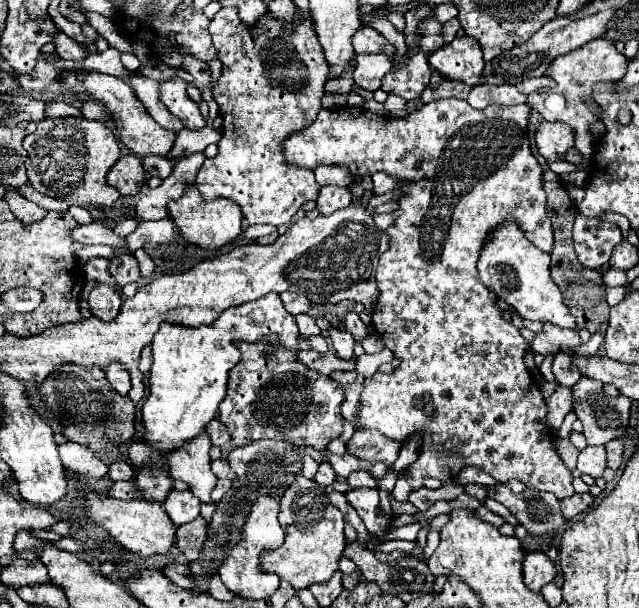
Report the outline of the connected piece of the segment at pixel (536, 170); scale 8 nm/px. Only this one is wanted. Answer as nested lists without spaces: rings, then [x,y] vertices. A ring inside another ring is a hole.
[[[461,99],[431,101],[403,119],[377,117],[371,111],[353,107],[321,109],[309,127],[295,131],[281,143],[287,165],[309,169],[319,165],[343,165],[353,177],[383,171],[405,179],[405,183],[399,185],[401,195],[393,201],[397,209],[391,213],[395,223],[387,229],[389,251],[381,255],[375,275],[379,299],[373,311],[373,327],[385,347],[399,359],[399,367],[391,374],[377,372],[365,379],[355,421],[359,427],[377,429],[399,443],[405,443],[413,433],[421,433],[417,461],[405,471],[399,471],[399,477],[411,483],[411,491],[421,489],[427,477],[449,483],[461,469],[475,465],[497,483],[519,479],[529,489],[551,491],[559,499],[575,493],[571,471],[557,455],[555,441],[545,423],[547,403],[523,363],[529,343],[515,325],[501,319],[495,295],[485,289],[477,277],[481,243],[505,217],[515,217],[525,237],[531,239],[537,249],[547,253],[553,249],[553,229],[545,213],[547,193],[543,191],[543,167],[529,147],[529,115],[529,103],[473,109]],[[425,393],[431,395],[431,417],[425,411],[427,401],[423,401],[423,407],[415,407],[415,399],[425,397]]]

